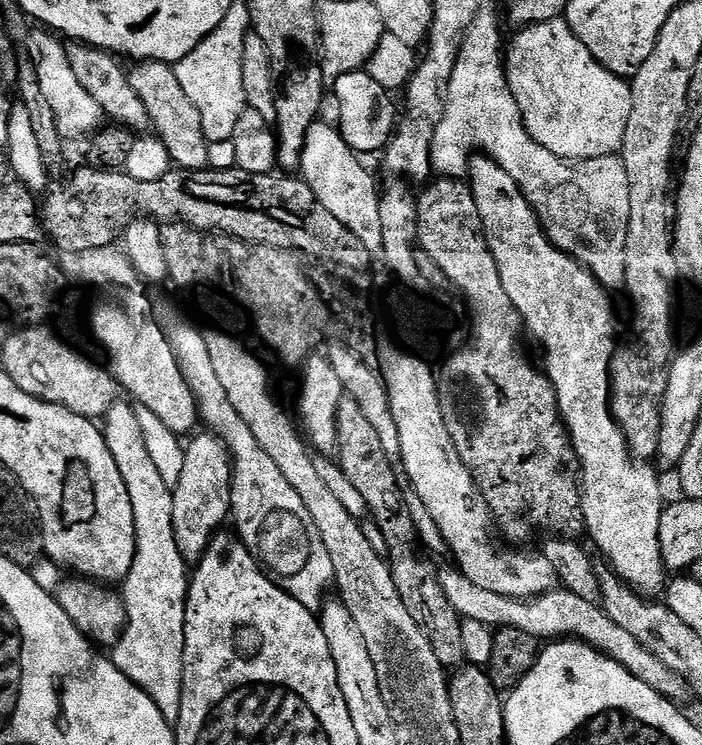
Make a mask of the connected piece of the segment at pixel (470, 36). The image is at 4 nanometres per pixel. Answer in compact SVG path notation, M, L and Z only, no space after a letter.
M483 4L477 11L476 17L469 25L464 34L464 40L460 43L460 53L456 59L454 66L454 74L448 83L446 93L446 105L442 119L448 123L448 132L452 128L452 132L456 132L456 106L480 106L478 110L478 120L476 120L476 130L468 130L468 134L464 136L464 140L468 142L477 153L486 155L491 158L498 166L502 166L502 170L506 170L506 174L510 174L510 178L514 178L514 182L518 186L518 190L522 190L522 194L530 202L530 206L536 211L536 217L540 219L540 227L543 235L552 241L552 245L562 249L568 256L573 256L582 267L588 269L595 276L596 281L605 289L618 290L624 288L624 267L626 266L626 234L628 233L628 223L630 222L630 181L626 179L626 166L619 158L619 155L603 156L602 158L590 158L589 160L563 160L561 156L550 154L550 150L546 150L546 146L538 146L538 142L534 142L534 138L526 130L524 119L522 118L522 110L518 110L518 102L514 98L514 94L508 85L508 74L506 71L506 60L502 55L502 44L500 48L500 24L496 21L496 10L489 4Z

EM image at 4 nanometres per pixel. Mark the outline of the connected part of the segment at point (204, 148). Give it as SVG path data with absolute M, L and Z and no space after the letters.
M145 60L133 68L136 69L128 72L130 87L138 98L142 98L142 106L146 106L146 114L152 119L151 131L166 146L169 161L177 169L189 172L207 169L210 141L204 136L202 120L198 110L194 110L194 102L186 98L186 90L182 90L182 82L178 82L175 67L160 60Z

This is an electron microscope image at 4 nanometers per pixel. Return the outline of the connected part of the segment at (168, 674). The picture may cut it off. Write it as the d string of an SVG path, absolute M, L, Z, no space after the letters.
M117 402L102 418L104 441L110 454L114 454L114 462L118 462L122 482L126 482L126 490L130 494L130 506L134 506L136 531L134 562L130 566L130 574L122 582L124 630L111 649L110 659L113 666L122 670L122 674L130 678L134 686L141 688L158 710L162 710L162 718L174 726L182 710L184 619L190 568L179 554L174 540L171 524L173 489L163 482L146 450L139 425L141 413L131 403L128 404Z

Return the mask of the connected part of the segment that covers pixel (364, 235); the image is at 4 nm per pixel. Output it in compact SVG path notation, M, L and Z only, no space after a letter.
M323 122L310 126L306 134L302 160L298 169L299 175L308 183L310 190L314 190L314 198L362 242L362 246L369 254L380 252L382 246L382 226L378 219L378 206L380 205L380 192L376 180L368 173L361 157L353 152L340 135L339 127Z

